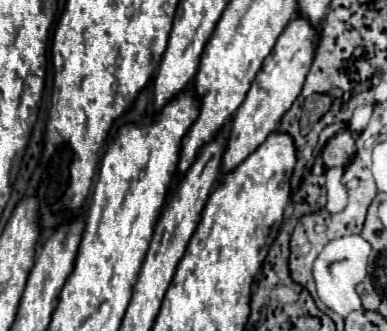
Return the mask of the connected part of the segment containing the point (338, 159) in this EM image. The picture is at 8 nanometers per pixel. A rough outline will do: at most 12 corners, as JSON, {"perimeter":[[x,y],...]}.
{"perimeter":[[346,128],[322,150],[326,168],[346,168],[356,152]]}

